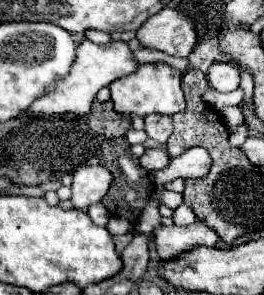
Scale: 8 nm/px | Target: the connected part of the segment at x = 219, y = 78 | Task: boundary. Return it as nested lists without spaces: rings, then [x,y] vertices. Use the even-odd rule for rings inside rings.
[[[212,63],[210,69],[206,71],[206,79],[208,79],[208,85],[212,89],[228,93],[228,91],[238,89],[240,71],[230,63]]]

